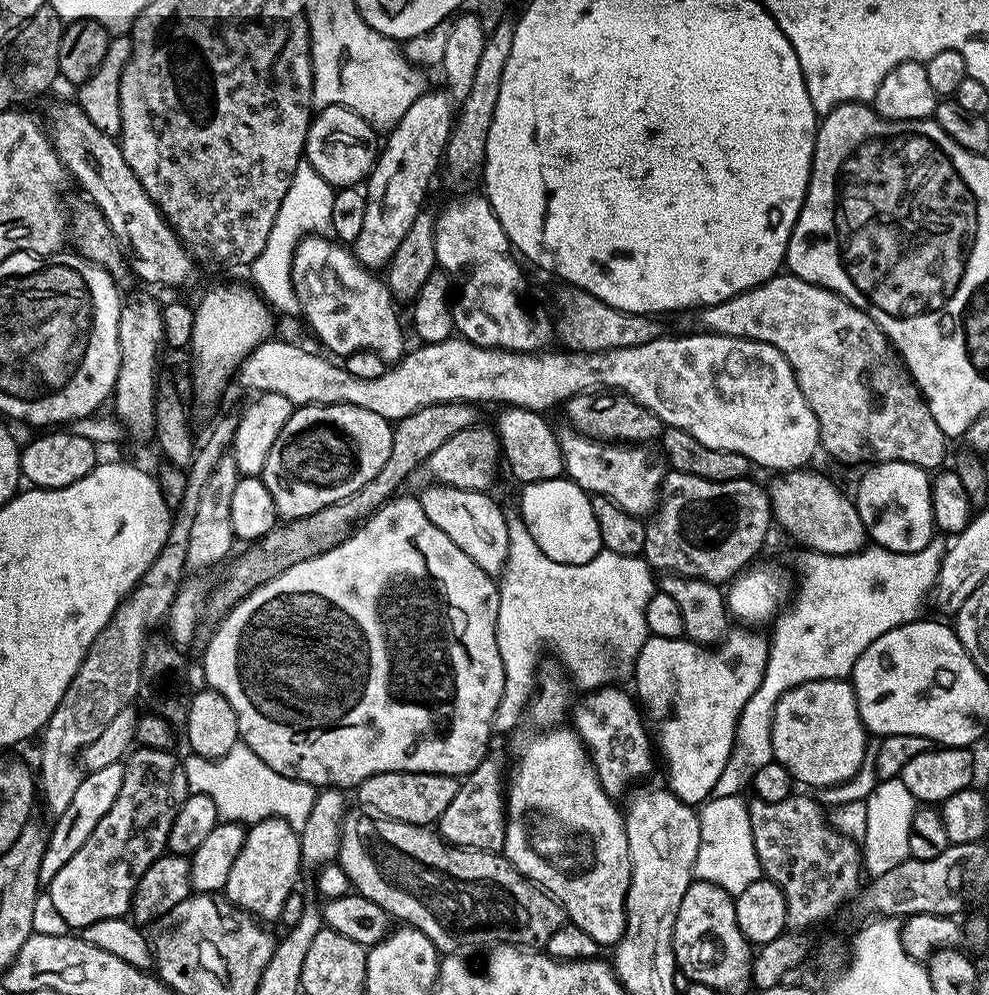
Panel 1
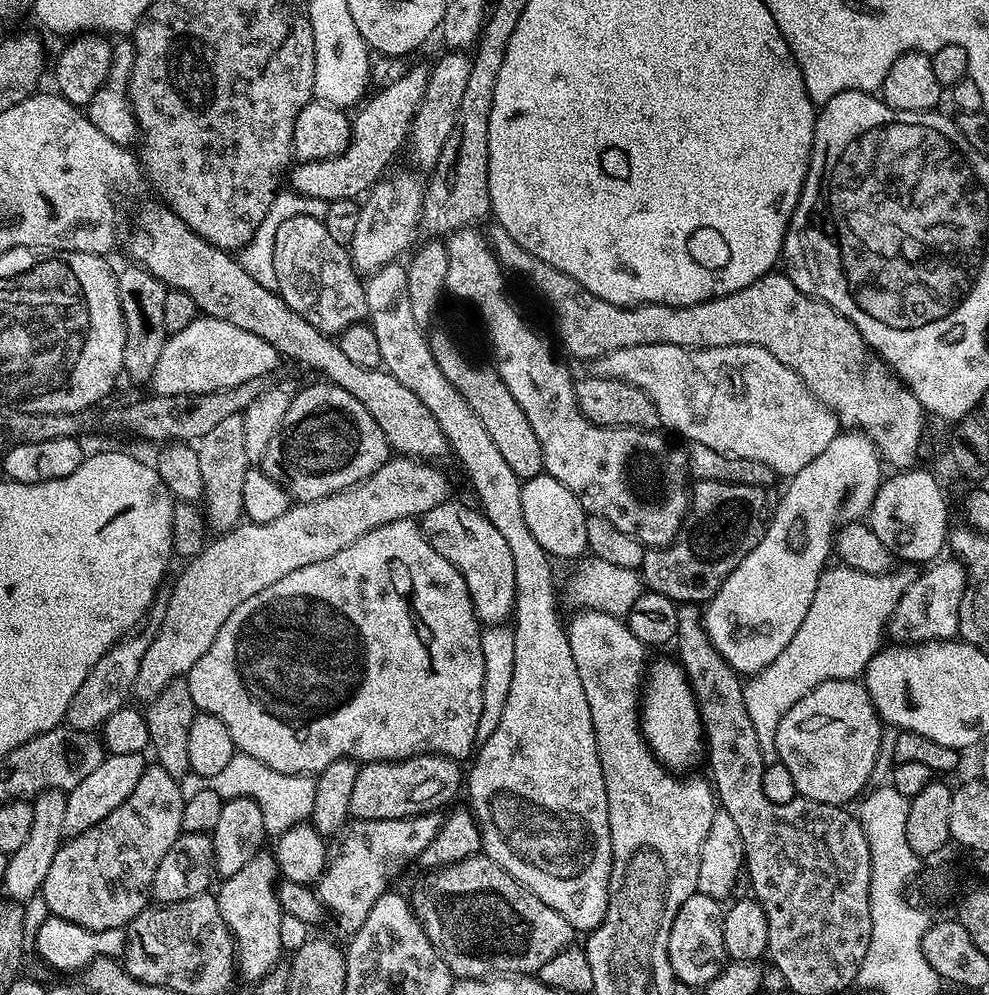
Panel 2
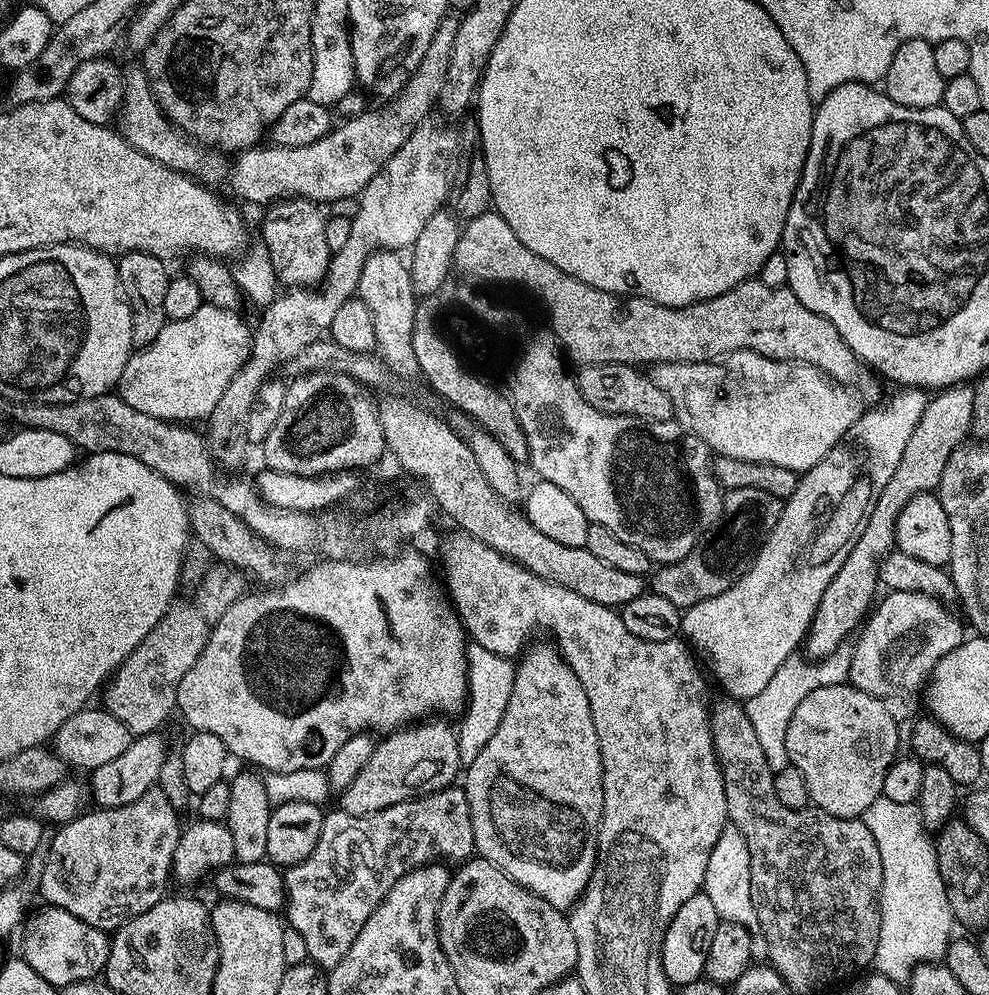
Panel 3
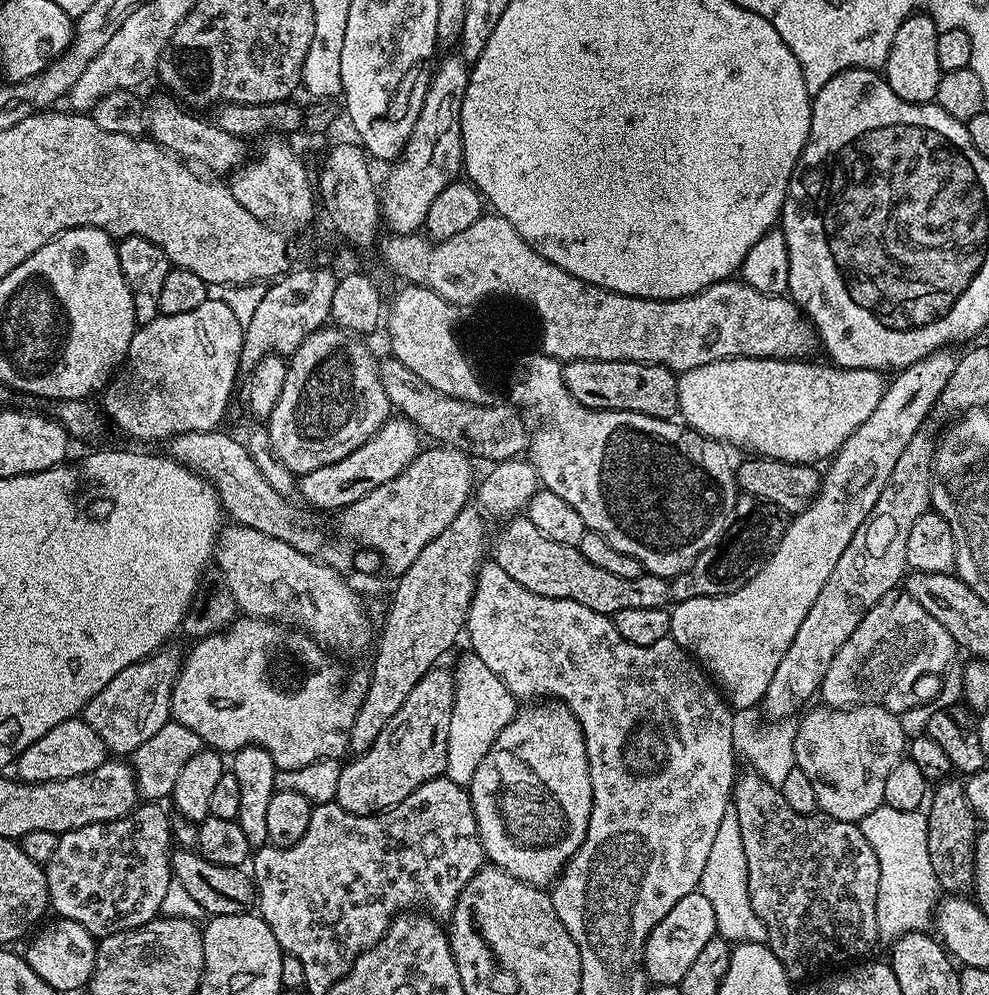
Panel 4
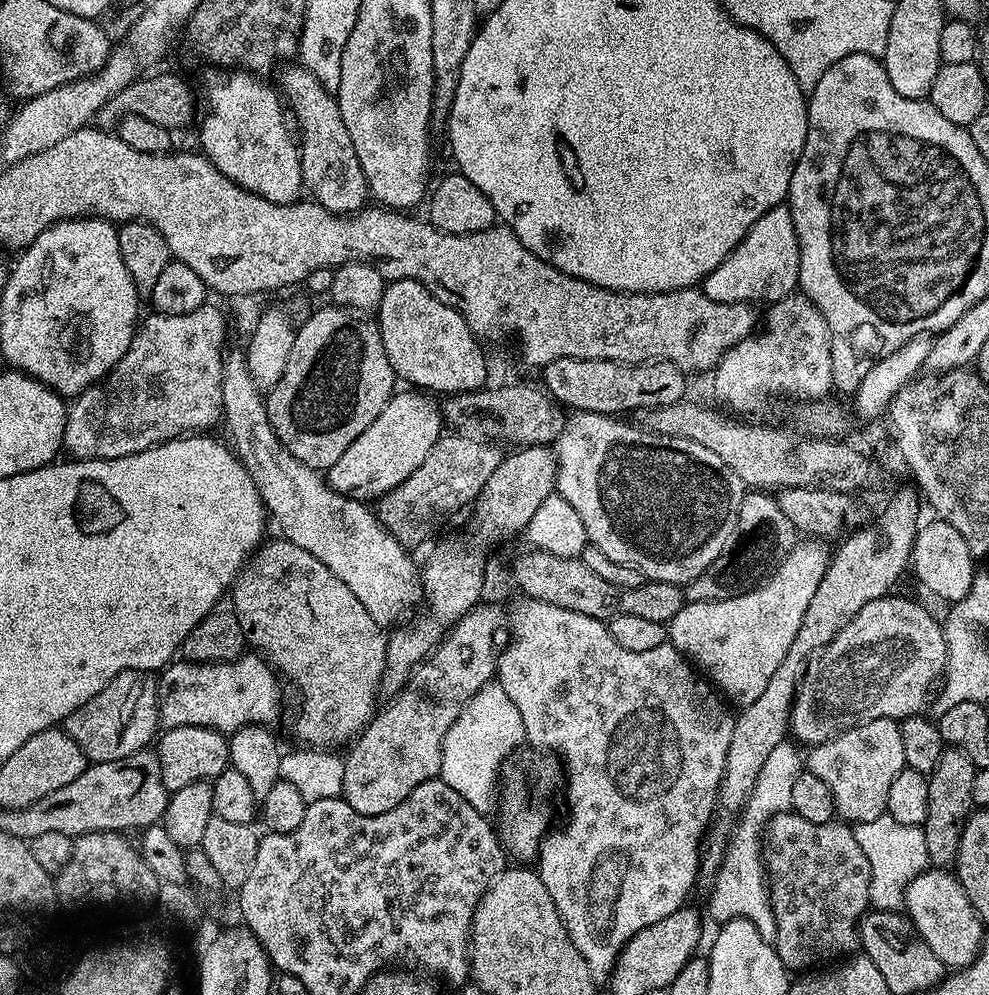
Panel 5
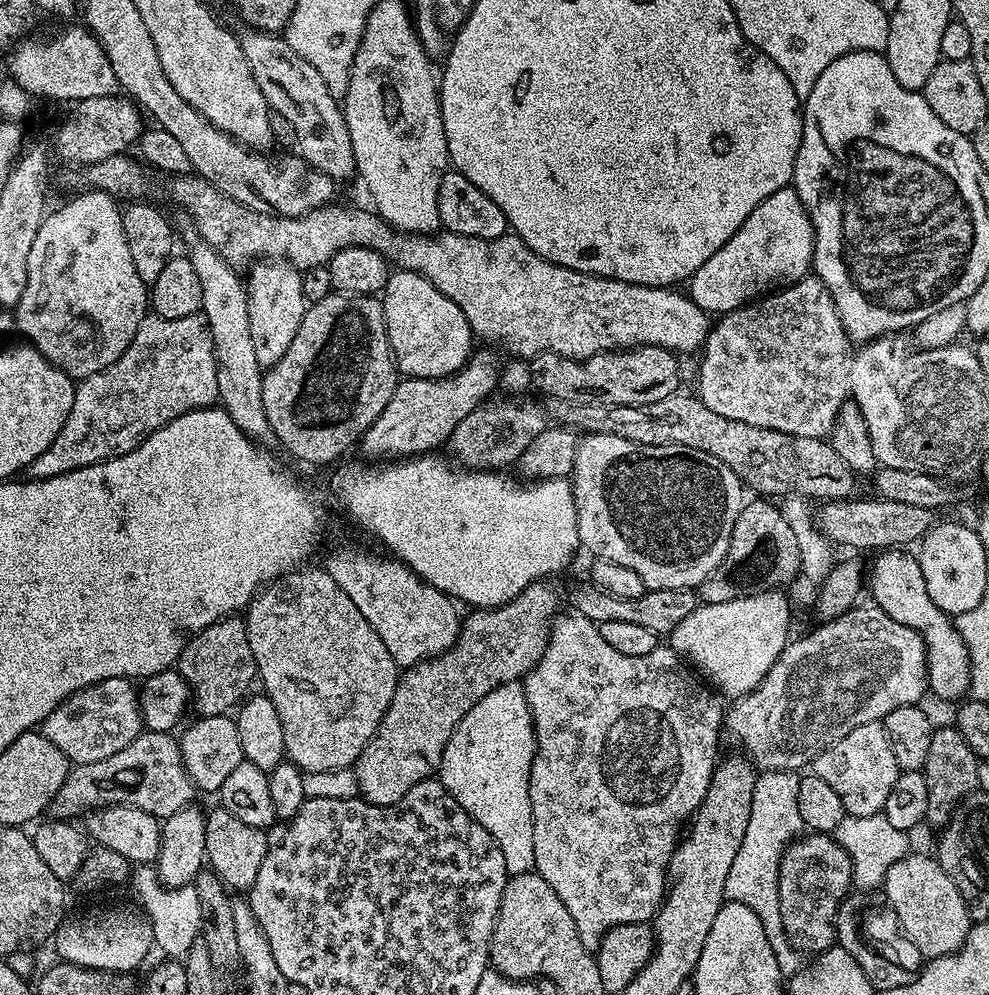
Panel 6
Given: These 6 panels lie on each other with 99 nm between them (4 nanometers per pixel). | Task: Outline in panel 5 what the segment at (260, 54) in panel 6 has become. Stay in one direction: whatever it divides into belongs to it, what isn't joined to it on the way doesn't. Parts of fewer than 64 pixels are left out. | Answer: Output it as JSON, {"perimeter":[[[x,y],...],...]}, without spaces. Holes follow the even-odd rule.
{"perimeter":[[[292,62],[285,65],[279,71],[278,88],[283,97],[288,101],[300,124],[302,138],[300,137],[300,165],[302,166],[304,188],[315,203],[321,204],[326,210],[337,212],[339,216],[355,214],[369,203],[370,193],[362,166],[355,153],[354,144],[350,139],[349,131],[342,119],[340,107],[338,107],[333,93],[328,92],[320,82],[313,76],[312,72],[303,65]]]}

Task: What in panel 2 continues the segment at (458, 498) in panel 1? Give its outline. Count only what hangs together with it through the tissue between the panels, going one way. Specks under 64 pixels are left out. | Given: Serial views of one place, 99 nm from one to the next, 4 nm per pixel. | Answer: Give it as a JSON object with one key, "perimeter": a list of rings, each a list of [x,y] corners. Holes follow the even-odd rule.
{"perimeter":[[[450,498],[439,504],[422,517],[425,536],[462,574],[476,611],[476,619],[488,626],[500,626],[513,615],[516,607],[516,575],[514,574],[514,554],[506,546],[506,538],[494,530],[491,522],[485,518],[479,507],[459,504],[456,498]]]}

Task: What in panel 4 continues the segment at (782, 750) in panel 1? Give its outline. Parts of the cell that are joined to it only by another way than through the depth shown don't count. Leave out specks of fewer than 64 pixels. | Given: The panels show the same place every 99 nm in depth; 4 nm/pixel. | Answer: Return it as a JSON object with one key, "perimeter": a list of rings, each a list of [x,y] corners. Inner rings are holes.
{"perimeter":[[[858,704],[851,708],[819,707],[813,712],[805,711],[799,717],[794,738],[796,767],[803,770],[810,782],[814,782],[818,809],[823,815],[832,816],[835,820],[859,822],[884,803],[886,778],[905,755],[906,735],[904,736],[904,728],[900,725],[901,717],[873,704]]]}

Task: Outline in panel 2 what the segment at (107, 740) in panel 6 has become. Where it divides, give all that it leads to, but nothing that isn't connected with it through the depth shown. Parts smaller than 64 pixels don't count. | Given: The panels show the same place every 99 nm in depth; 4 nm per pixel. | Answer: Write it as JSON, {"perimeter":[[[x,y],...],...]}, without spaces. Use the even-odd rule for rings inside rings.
{"perimeter":[[[397,455],[395,458],[389,458],[374,474],[370,474],[365,480],[359,480],[358,483],[350,485],[346,490],[335,492],[326,498],[293,503],[286,510],[286,514],[281,514],[279,518],[274,518],[274,522],[262,522],[261,524],[241,522],[236,527],[231,528],[229,532],[217,535],[215,537],[217,540],[209,539],[205,543],[204,549],[193,560],[187,561],[183,565],[185,568],[181,570],[180,577],[176,580],[176,585],[170,588],[168,592],[166,618],[162,618],[162,626],[158,626],[158,634],[154,634],[146,654],[142,654],[142,666],[138,666],[138,678],[132,687],[135,699],[138,698],[142,702],[149,702],[162,694],[167,684],[172,680],[187,677],[188,671],[194,666],[194,662],[198,662],[198,658],[202,658],[202,654],[206,654],[206,650],[210,650],[210,642],[214,642],[214,638],[218,638],[218,630],[222,630],[222,622],[226,622],[226,618],[230,618],[230,614],[234,614],[234,610],[238,610],[238,606],[242,606],[242,602],[246,602],[246,598],[254,598],[254,594],[266,590],[266,586],[274,586],[274,582],[278,582],[278,578],[286,578],[286,574],[294,574],[294,570],[302,570],[302,566],[310,566],[314,562],[322,562],[326,558],[338,554],[338,550],[346,550],[346,546],[358,542],[358,538],[362,538],[362,534],[366,534],[378,526],[386,526],[386,522],[422,518],[427,512],[437,508],[439,504],[446,503],[450,499],[448,476],[442,469],[436,467],[440,466],[433,466],[431,463],[422,460]]]}

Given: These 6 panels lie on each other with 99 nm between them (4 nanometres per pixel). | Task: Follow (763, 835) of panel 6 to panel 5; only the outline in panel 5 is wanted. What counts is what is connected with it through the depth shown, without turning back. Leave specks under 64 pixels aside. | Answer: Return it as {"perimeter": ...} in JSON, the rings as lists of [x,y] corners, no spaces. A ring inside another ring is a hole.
{"perimeter":[[[785,742],[774,746],[770,754],[766,757],[766,762],[762,762],[762,768],[758,770],[757,781],[754,782],[754,790],[750,794],[746,807],[739,813],[740,825],[736,828],[736,836],[731,839],[724,850],[724,861],[720,863],[720,869],[716,871],[714,879],[711,881],[712,893],[708,896],[708,912],[716,919],[717,925],[725,924],[727,920],[749,920],[754,922],[754,930],[762,934],[769,942],[776,938],[776,919],[774,910],[768,901],[768,878],[764,870],[764,857],[762,855],[762,837],[764,829],[774,816],[780,812],[787,812],[791,809],[794,782],[798,779],[798,774],[802,770],[802,756],[796,753],[797,745],[792,742]]]}

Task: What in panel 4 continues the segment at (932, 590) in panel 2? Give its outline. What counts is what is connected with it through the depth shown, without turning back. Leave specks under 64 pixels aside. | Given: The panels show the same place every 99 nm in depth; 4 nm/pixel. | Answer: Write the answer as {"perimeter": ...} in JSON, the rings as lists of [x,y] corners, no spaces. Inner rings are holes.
{"perimeter":[[[897,590],[886,594],[878,601],[872,609],[858,622],[858,630],[846,638],[842,650],[834,654],[834,662],[830,662],[830,670],[820,679],[819,699],[830,708],[851,708],[858,704],[873,704],[879,708],[885,708],[897,714],[904,714],[904,711],[915,702],[916,696],[912,691],[916,683],[923,676],[931,672],[940,672],[952,660],[952,655],[958,652],[958,645],[950,634],[946,634],[943,626],[938,626],[922,606],[910,594],[903,590]]]}

